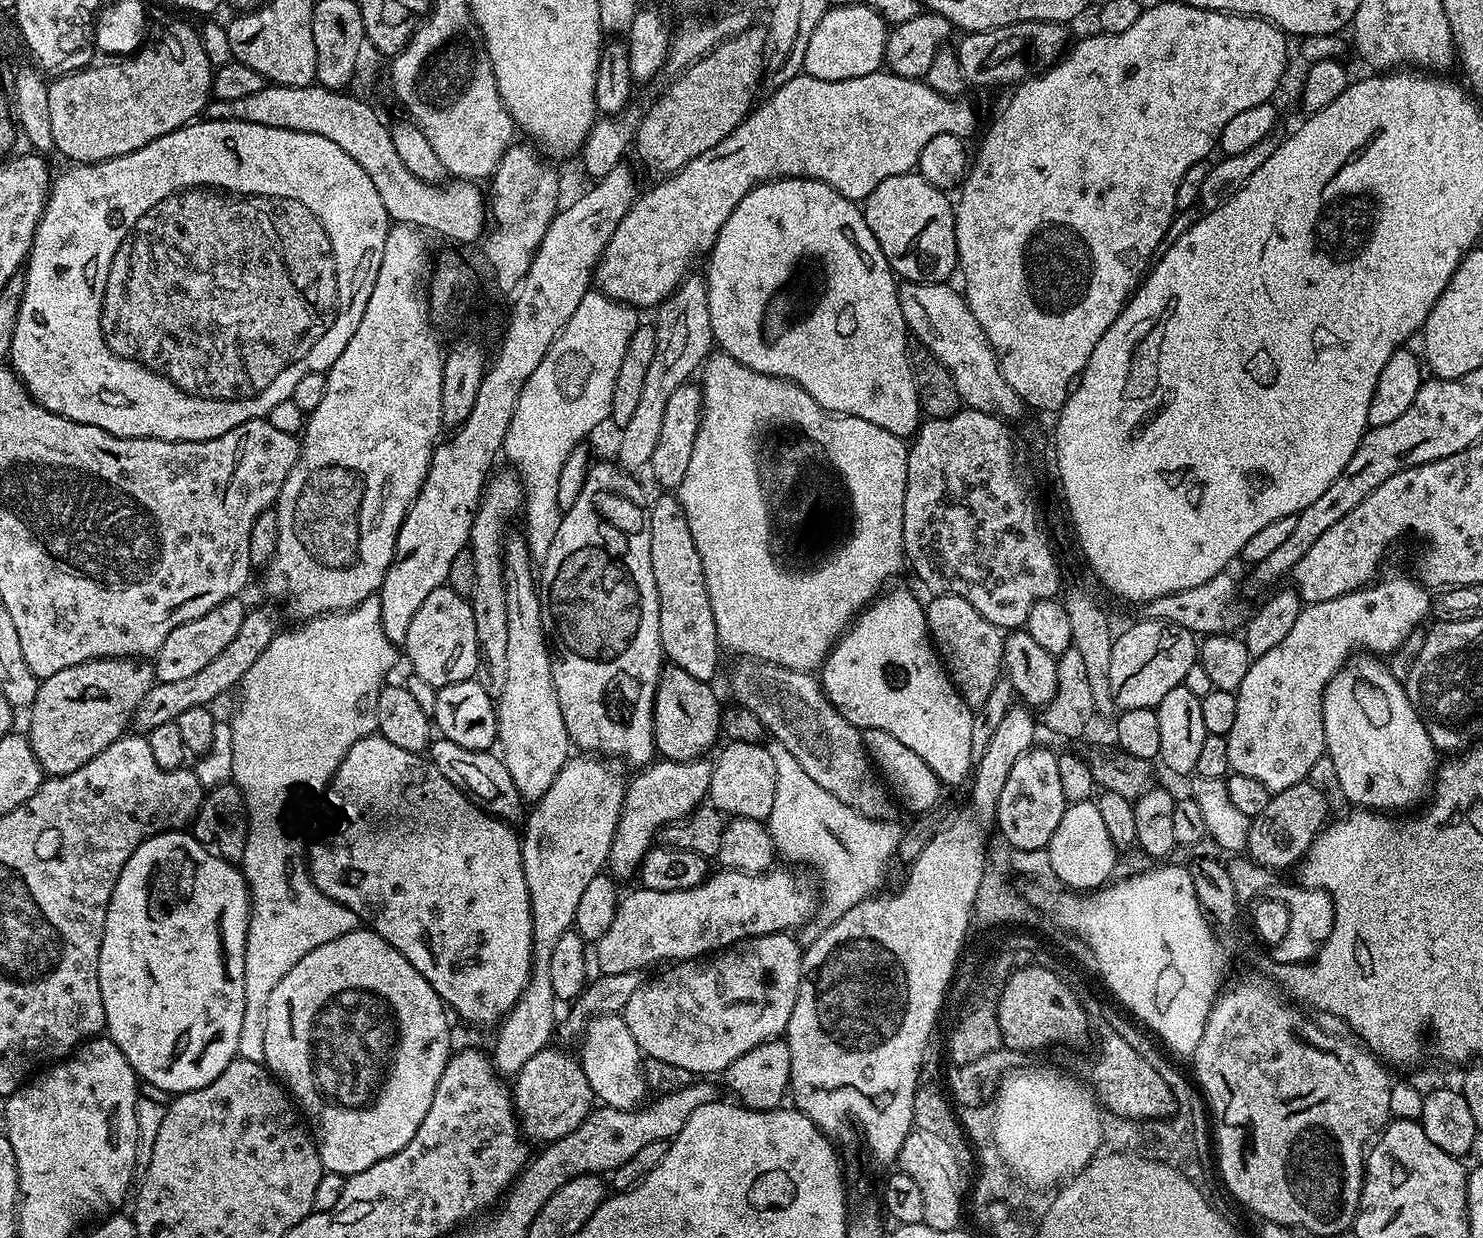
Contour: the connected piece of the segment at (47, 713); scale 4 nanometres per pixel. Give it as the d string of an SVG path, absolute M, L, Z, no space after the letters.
M144 658L87 660L78 662L78 666L66 666L66 670L58 670L58 674L50 674L50 678L40 681L38 694L34 694L34 702L26 712L26 735L40 769L49 777L53 777L74 774L78 766L86 766L90 758L102 754L106 746L110 746L129 731L138 706L155 683L156 669Z

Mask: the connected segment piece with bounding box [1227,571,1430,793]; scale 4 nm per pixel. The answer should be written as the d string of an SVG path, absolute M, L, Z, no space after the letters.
M1387 571L1379 578L1373 580L1372 583L1366 584L1364 587L1354 590L1350 594L1342 594L1338 598L1330 598L1330 602L1318 602L1317 604L1301 607L1300 613L1298 614L1298 622L1294 622L1290 634L1286 634L1286 638L1282 638L1282 642L1278 642L1278 646L1274 646L1274 650L1270 650L1267 654L1262 654L1253 659L1250 670L1246 670L1246 678L1242 678L1242 686L1235 692L1236 701L1238 702L1238 714L1234 717L1234 727L1230 729L1230 734L1227 736L1230 769L1232 772L1246 774L1250 778L1262 782L1262 786L1266 786L1271 793L1284 791L1287 787L1294 786L1295 783L1307 781L1311 766L1323 757L1326 752L1324 747L1324 723L1322 722L1322 698L1324 697L1324 691L1330 682L1330 678L1334 678L1334 674L1340 671L1340 667L1343 666L1349 656L1353 655L1357 649L1363 650L1368 654L1392 652L1395 648L1403 646L1404 639L1406 639L1424 619L1429 619L1429 589L1421 584L1419 579L1413 578L1411 575L1408 577L1404 572L1386 572Z

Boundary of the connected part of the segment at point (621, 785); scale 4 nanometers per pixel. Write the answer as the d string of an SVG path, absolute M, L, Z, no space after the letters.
M596 754L573 755L554 778L550 790L531 805L523 821L520 853L530 894L532 977L516 1005L499 1021L496 1045L490 1048L490 1059L501 1077L515 1077L538 1050L553 1043L558 1001L554 986L550 986L550 957L562 934L573 931L574 913L586 885L605 871L626 787L626 775L616 764Z

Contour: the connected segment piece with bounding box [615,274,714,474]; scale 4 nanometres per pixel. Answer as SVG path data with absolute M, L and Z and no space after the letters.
M689 274L678 287L655 309L656 341L654 359L642 385L642 395L634 414L626 426L619 429L620 445L616 448L615 459L621 468L636 474L639 468L647 469L658 447L658 434L662 434L662 417L666 402L678 390L678 386L689 383L701 371L702 365L714 348L710 310L708 309L708 286L703 275Z

